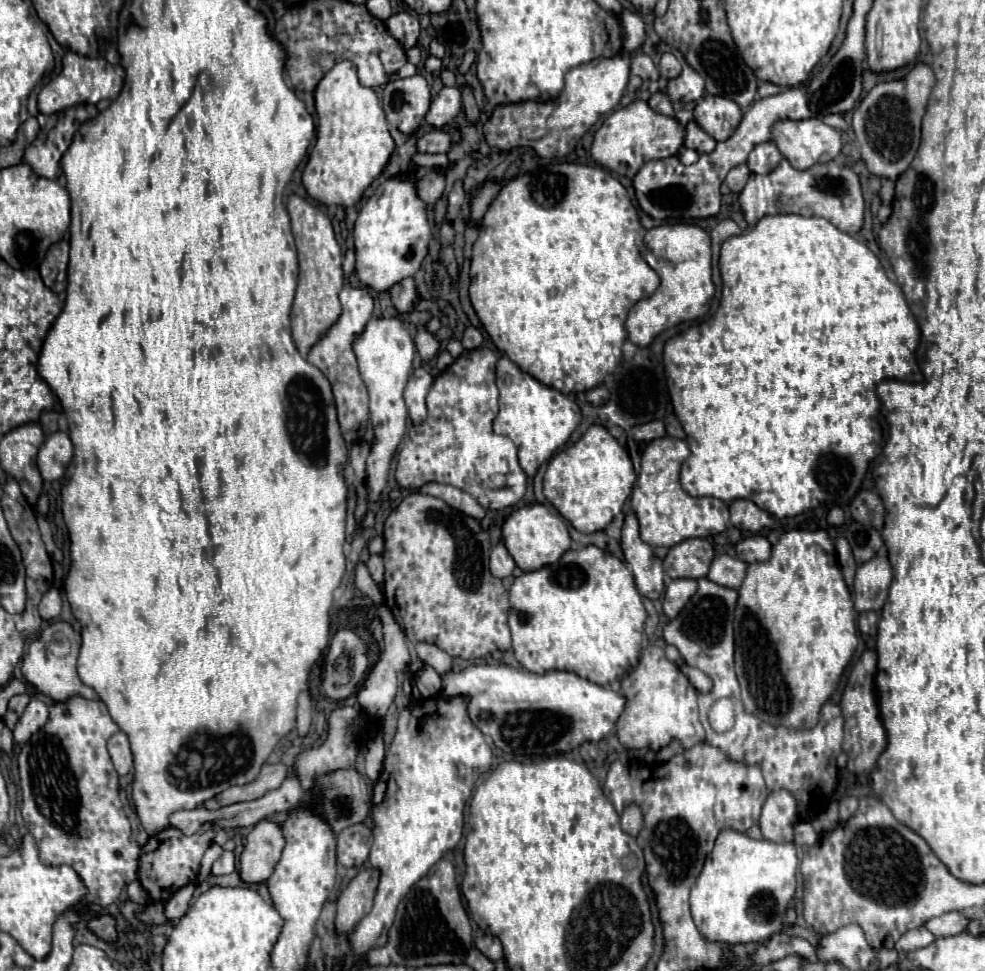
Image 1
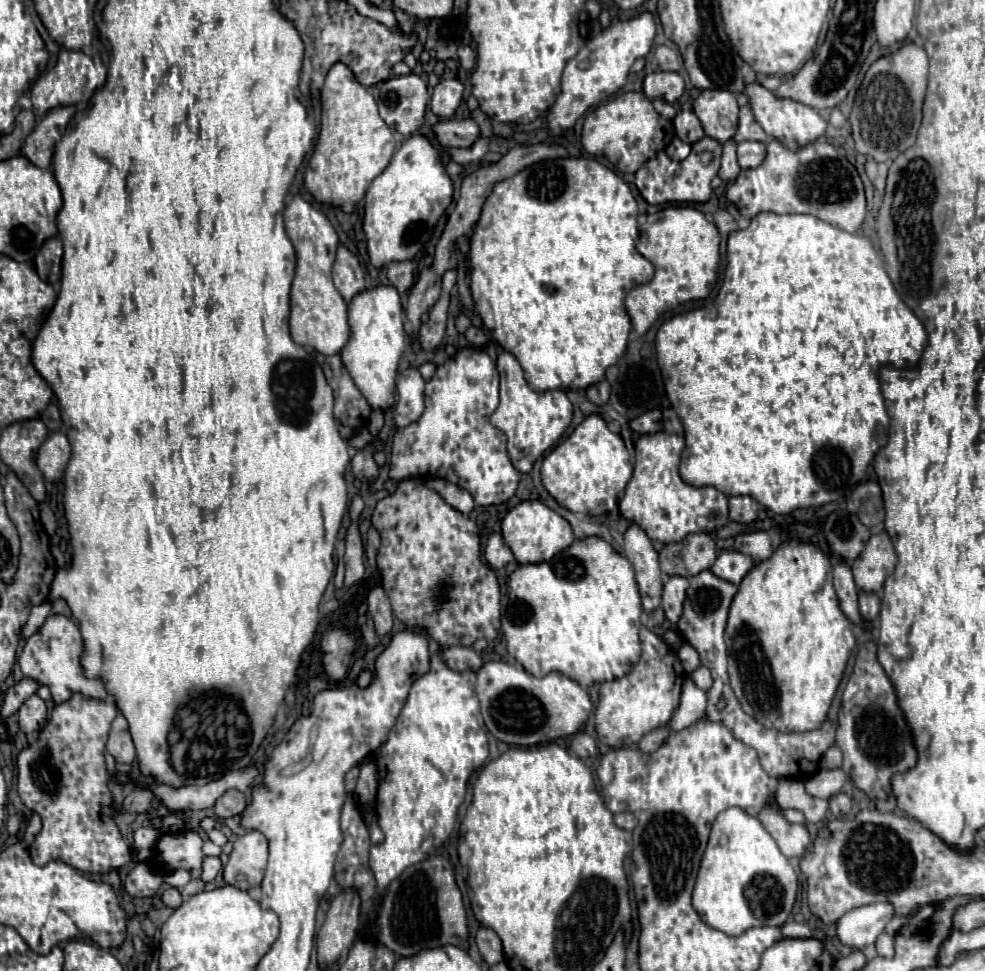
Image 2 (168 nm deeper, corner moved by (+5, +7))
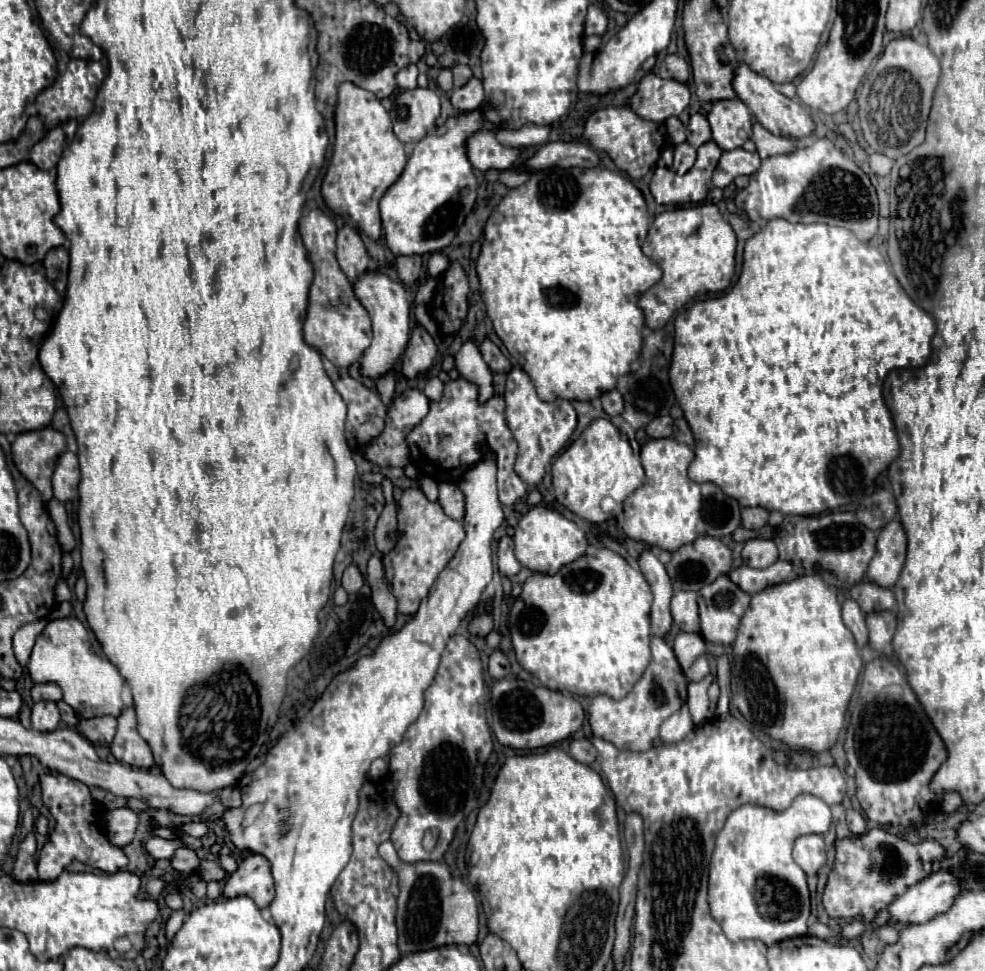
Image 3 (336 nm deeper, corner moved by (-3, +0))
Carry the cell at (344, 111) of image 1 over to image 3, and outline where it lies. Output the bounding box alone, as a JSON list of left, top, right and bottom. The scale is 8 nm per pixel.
[321,83,407,241]

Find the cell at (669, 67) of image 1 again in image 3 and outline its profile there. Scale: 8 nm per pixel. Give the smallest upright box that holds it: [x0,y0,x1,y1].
[665,55,689,83]

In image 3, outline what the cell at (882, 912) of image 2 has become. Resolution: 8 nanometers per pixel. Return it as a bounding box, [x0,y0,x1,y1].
[889,869,961,923]

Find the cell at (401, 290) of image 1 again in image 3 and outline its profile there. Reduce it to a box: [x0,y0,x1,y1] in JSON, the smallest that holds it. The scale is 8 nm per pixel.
[395,255,421,285]

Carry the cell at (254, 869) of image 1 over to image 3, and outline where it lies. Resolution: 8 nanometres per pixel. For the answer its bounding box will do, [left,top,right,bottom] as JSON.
[223,855,275,909]

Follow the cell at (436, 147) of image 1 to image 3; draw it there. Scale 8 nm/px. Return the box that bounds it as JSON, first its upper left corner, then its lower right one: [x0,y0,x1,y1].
[467,131,521,173]

